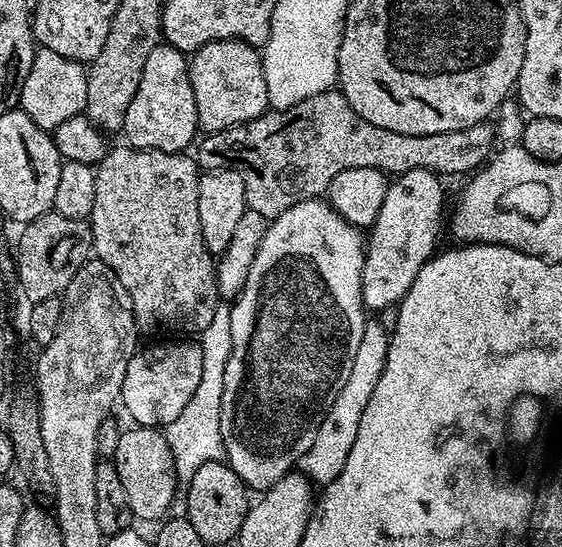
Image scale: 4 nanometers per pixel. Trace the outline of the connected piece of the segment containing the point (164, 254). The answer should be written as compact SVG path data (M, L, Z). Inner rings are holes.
M120 144L120 149L108 148L98 165L94 166L97 192L93 194L93 211L89 218L91 227L91 247L94 256L104 261L115 272L116 282L125 290L129 298L132 313L135 314L135 323L144 334L163 333L159 335L199 335L205 327L209 327L213 319L213 311L221 304L215 270L216 258L205 247L205 239L201 239L201 215L197 215L197 187L199 186L200 168L194 156L182 153L166 153L152 149L132 149L130 145Z

